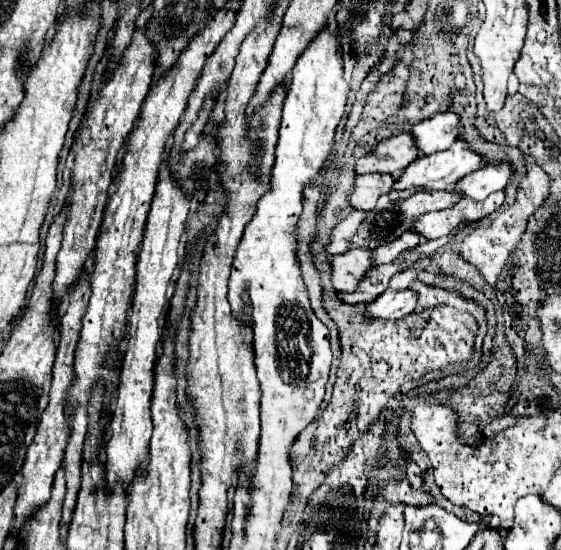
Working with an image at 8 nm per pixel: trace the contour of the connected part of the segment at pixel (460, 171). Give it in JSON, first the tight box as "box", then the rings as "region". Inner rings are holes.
{"box":[394,141,486,191],"region":[[[454,141],[454,145],[446,151],[418,157],[410,167],[402,171],[402,175],[394,183],[394,191],[404,191],[414,187],[422,187],[426,191],[444,191],[454,187],[464,175],[484,167],[486,159],[474,151],[468,151],[462,141]]]}

